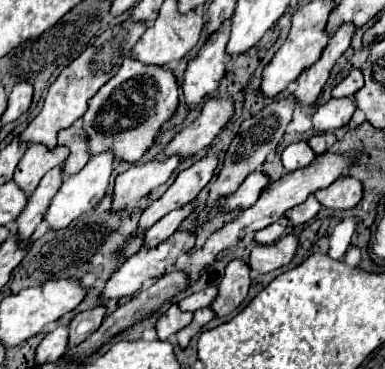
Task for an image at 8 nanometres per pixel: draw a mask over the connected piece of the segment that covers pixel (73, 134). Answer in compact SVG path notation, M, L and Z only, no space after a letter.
M80 120L58 134L58 146L66 146L70 150L70 154L68 154L68 158L66 158L64 166L62 166L64 176L76 174L90 160L90 156L88 156L88 140L84 136Z

